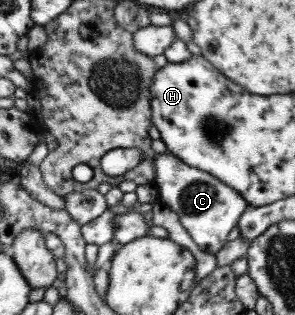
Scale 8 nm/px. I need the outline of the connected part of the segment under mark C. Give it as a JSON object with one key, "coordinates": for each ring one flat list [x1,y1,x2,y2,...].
{"coordinates":[[167,151,154,155,153,183,158,192,158,201,178,215,181,227,205,253,215,255,225,245,228,233,237,225,237,220,247,208,247,203,237,191,201,169,185,165]]}

